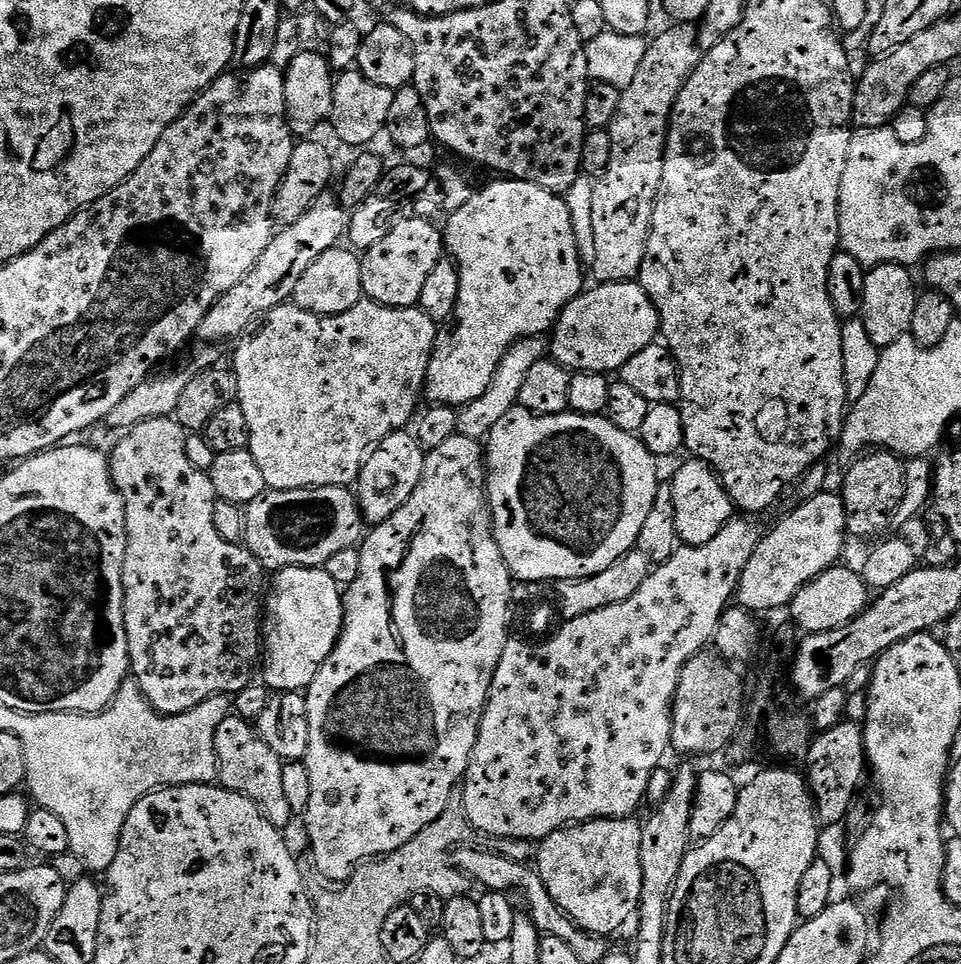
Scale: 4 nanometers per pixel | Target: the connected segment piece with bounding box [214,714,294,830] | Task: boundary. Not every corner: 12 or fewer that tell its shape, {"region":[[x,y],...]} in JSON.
{"region":[[230,714],[214,734],[219,787],[281,830],[294,820],[280,760]]}

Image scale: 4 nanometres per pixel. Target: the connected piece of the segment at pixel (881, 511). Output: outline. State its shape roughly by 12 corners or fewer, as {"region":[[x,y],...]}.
{"region":[[887,450],[847,465],[849,537],[879,537],[904,497],[904,465]]}

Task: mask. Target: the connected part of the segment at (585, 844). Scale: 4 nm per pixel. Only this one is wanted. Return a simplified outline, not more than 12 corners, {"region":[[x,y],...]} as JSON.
{"region":[[641,821],[539,841],[535,867],[582,930],[611,937],[642,894]]}

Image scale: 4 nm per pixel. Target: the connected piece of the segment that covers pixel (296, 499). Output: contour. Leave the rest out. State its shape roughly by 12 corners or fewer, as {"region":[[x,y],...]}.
{"region":[[351,487],[265,490],[244,544],[266,570],[323,568],[365,535]]}

